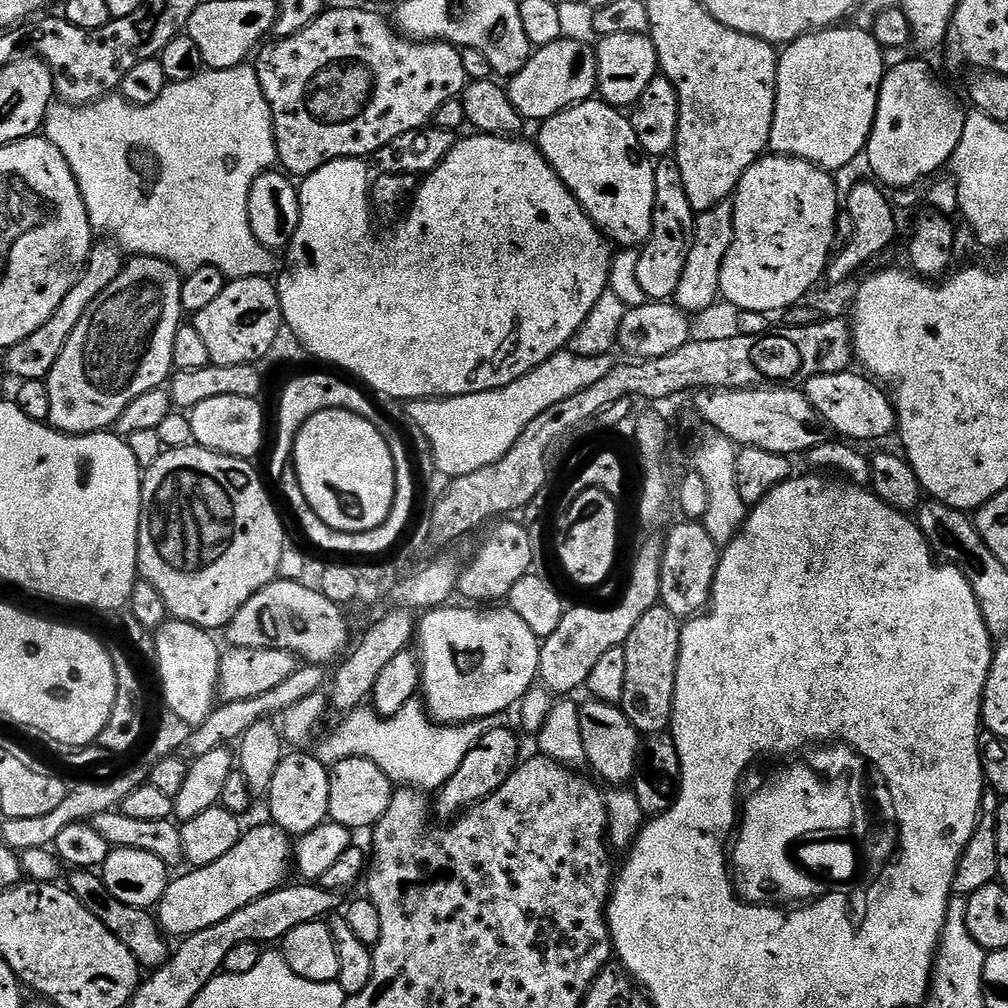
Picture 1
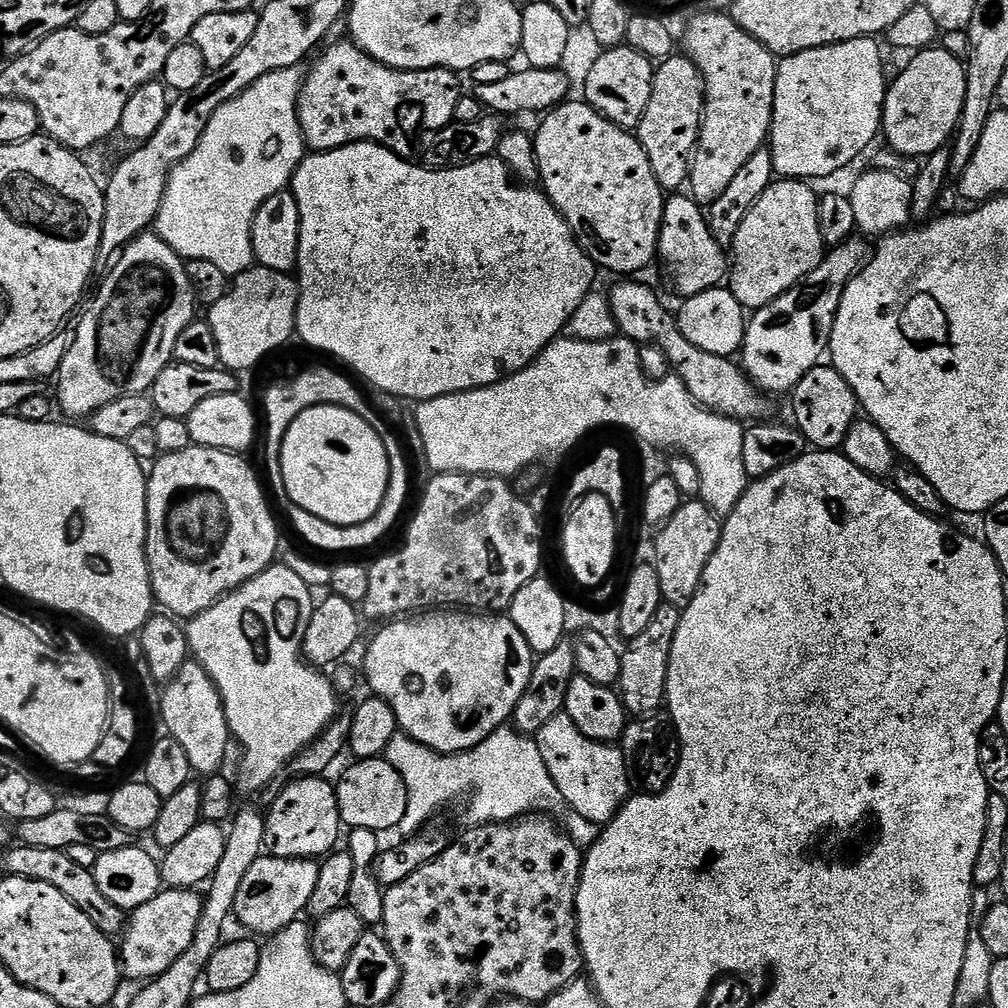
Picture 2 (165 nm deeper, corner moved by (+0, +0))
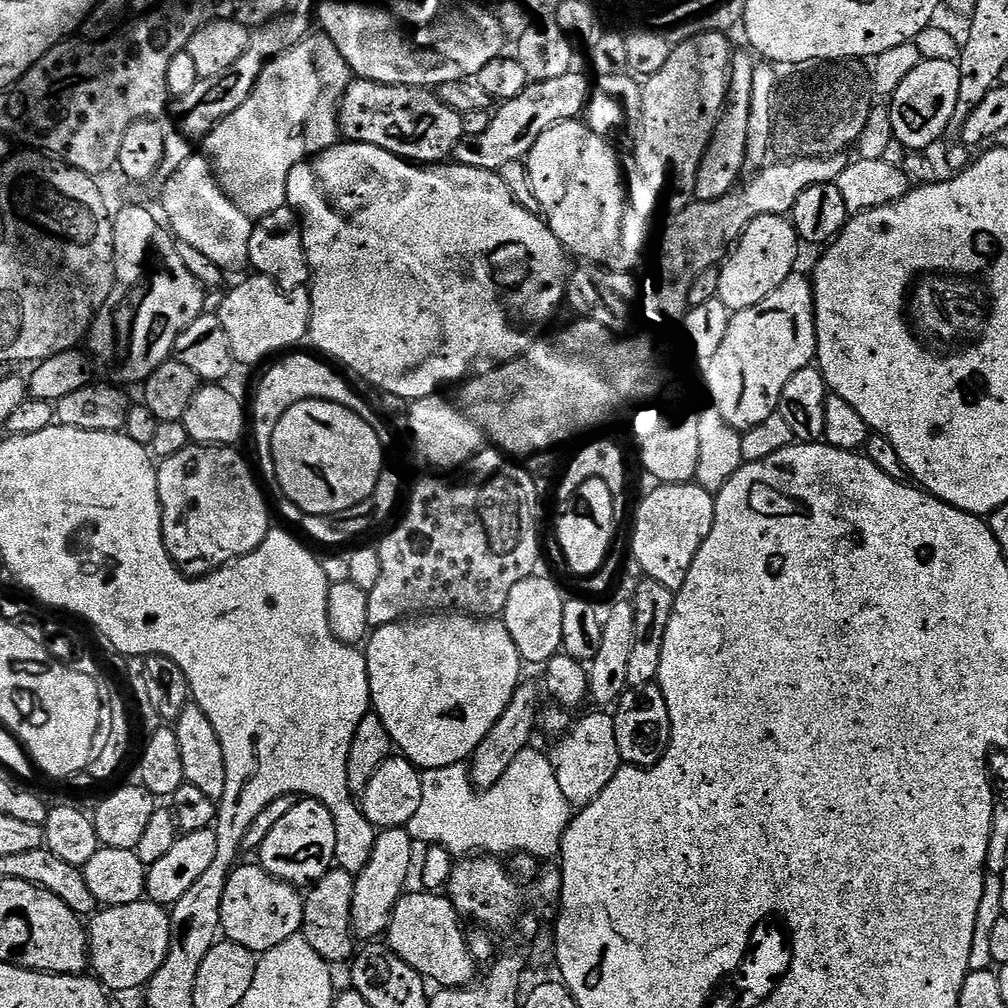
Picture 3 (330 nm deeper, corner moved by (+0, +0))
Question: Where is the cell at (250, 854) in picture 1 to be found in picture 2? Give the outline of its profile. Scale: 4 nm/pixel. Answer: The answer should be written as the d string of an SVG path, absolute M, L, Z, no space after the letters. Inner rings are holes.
M164 888L150 902L138 906L127 917L118 955L123 975L132 980L147 982L161 976L194 942L194 930L198 930L198 918L204 905L201 893L191 888Z

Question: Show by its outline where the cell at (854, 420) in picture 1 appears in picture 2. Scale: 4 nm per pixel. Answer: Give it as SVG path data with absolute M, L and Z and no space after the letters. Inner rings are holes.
M817 366L811 368L806 375L796 383L796 387L793 388L790 393L790 399L792 399L793 416L791 419L794 421L795 427L799 428L800 433L804 435L805 441L816 450L839 449L841 445L843 445L844 438L850 426L858 419L858 405L854 390L850 390L846 378L842 378L842 374L838 374L836 369L831 366Z

